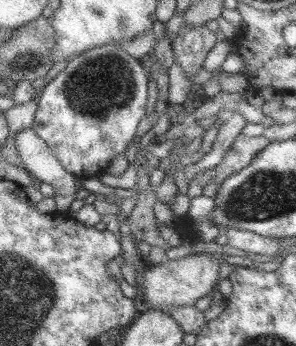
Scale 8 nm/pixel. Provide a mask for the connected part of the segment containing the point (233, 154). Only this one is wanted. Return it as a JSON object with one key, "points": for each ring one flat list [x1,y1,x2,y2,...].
{"points":[[239,134,231,145,225,150,221,162,215,167,204,169,196,174,196,182,199,187,205,187,210,182,219,186,225,177,237,173,243,167,249,165,256,153,267,144,267,140,261,136,248,138]]}

